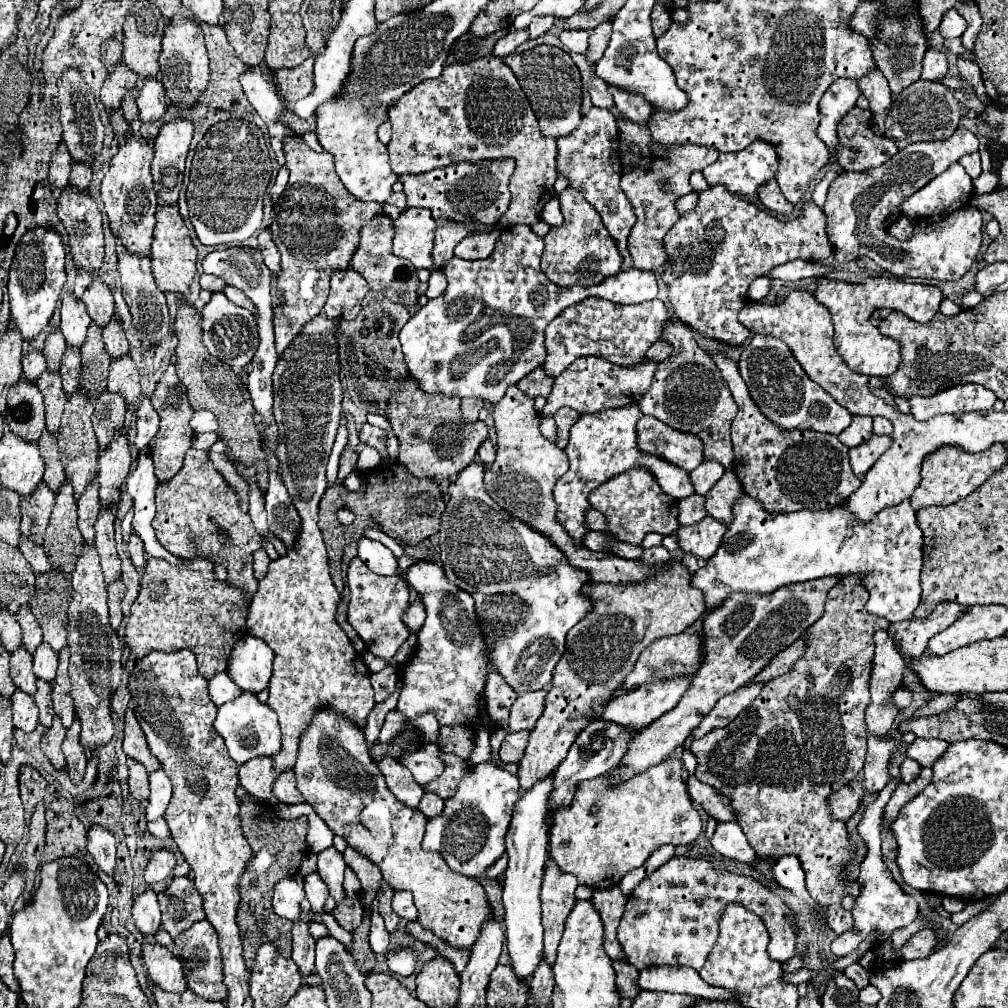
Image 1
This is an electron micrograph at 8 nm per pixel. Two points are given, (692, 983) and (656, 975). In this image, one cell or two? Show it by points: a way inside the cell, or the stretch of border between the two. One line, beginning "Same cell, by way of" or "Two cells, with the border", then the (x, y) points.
Same cell, by way of (674, 982)

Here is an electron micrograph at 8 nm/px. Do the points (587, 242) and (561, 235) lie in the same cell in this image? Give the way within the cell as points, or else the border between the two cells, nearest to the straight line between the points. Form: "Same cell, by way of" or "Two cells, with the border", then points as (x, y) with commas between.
Same cell, by way of (582, 243), (567, 244)

